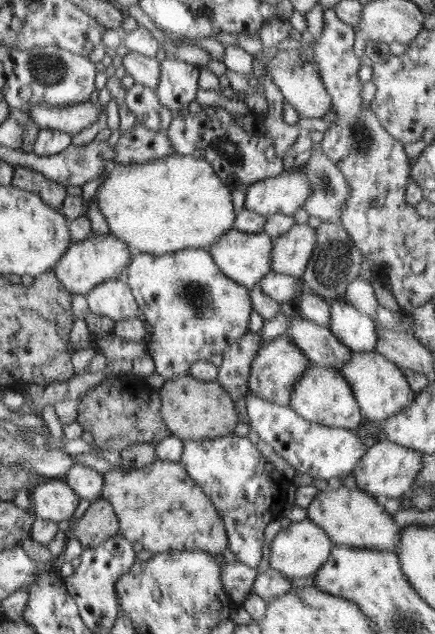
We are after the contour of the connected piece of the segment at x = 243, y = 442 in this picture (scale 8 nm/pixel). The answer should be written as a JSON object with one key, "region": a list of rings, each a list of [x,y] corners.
{"region":[[[228,434],[213,439],[187,439],[182,445],[180,463],[219,511],[227,531],[228,547],[239,562],[257,567],[262,560],[263,545],[267,543],[263,534],[273,518],[271,506],[283,496],[288,484],[286,478],[260,454],[253,437]]]}

